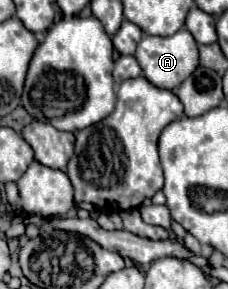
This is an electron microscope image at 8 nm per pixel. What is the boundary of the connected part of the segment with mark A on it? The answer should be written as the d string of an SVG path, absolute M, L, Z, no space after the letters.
M180 28L176 34L172 36L144 36L142 42L136 48L136 60L144 70L144 76L158 88L166 88L166 90L174 90L178 88L196 68L198 68L198 44L192 38L192 34L188 34L186 28Z

